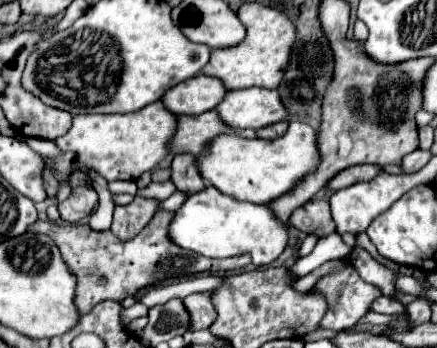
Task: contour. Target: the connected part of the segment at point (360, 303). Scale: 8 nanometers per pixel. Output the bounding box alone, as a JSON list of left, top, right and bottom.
[312,264,382,332]

